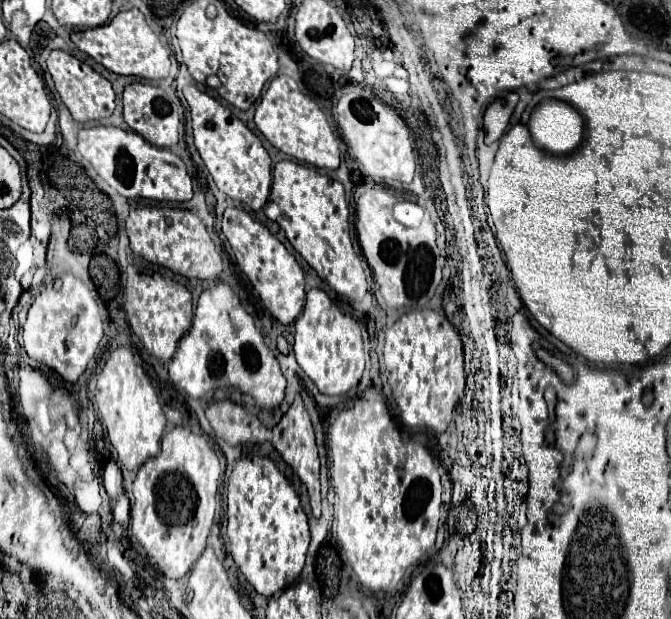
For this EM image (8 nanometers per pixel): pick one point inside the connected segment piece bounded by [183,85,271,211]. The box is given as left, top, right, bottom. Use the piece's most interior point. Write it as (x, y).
(238, 163)

